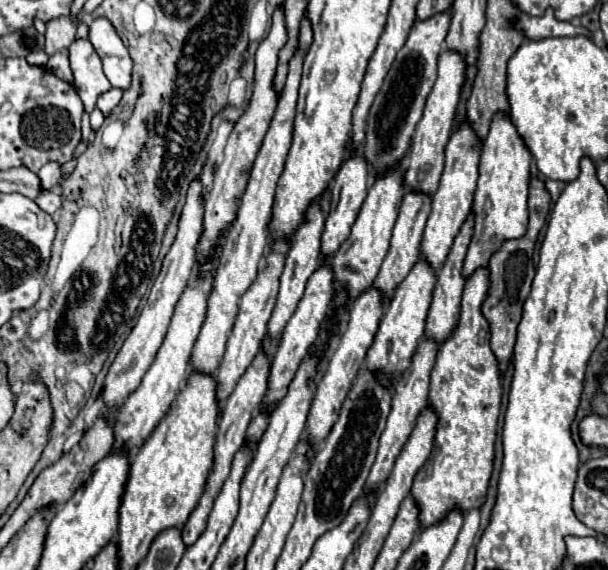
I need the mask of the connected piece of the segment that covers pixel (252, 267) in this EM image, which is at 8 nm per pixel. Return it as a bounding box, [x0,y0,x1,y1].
[192,16,314,374]

